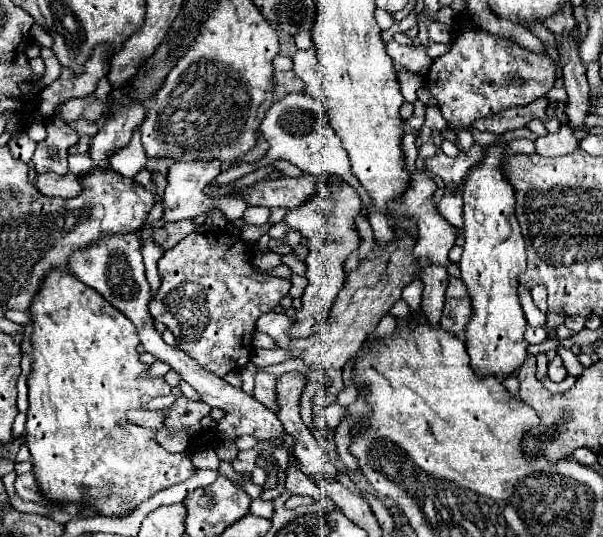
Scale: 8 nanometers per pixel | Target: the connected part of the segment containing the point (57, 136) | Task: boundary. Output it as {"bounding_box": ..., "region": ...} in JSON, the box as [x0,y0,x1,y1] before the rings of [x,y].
{"bounding_box":[33,118,79,174],"region":[[[51,118],[47,122],[47,138],[37,142],[37,150],[33,154],[35,172],[67,174],[67,150],[77,140],[79,136],[73,128],[69,128],[61,118]]]}

